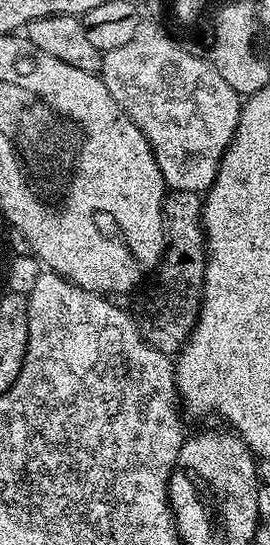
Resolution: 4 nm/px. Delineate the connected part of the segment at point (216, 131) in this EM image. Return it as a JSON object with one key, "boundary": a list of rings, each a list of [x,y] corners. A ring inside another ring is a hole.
{"boundary":[[[139,22],[126,44],[105,52],[100,77],[116,105],[150,142],[167,188],[205,193],[218,176],[220,161],[236,133],[242,103],[212,64],[184,53],[165,27],[154,23]]]}

